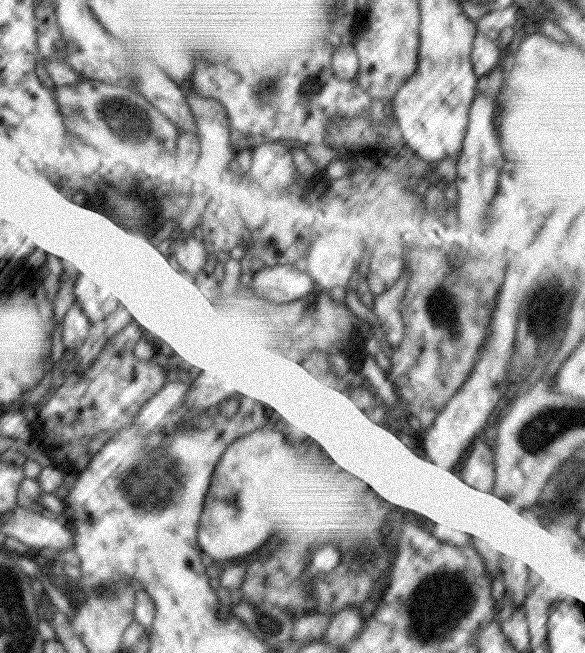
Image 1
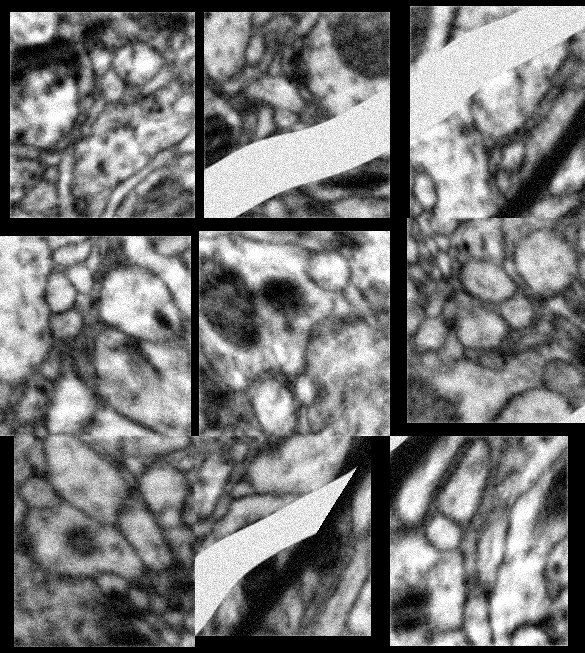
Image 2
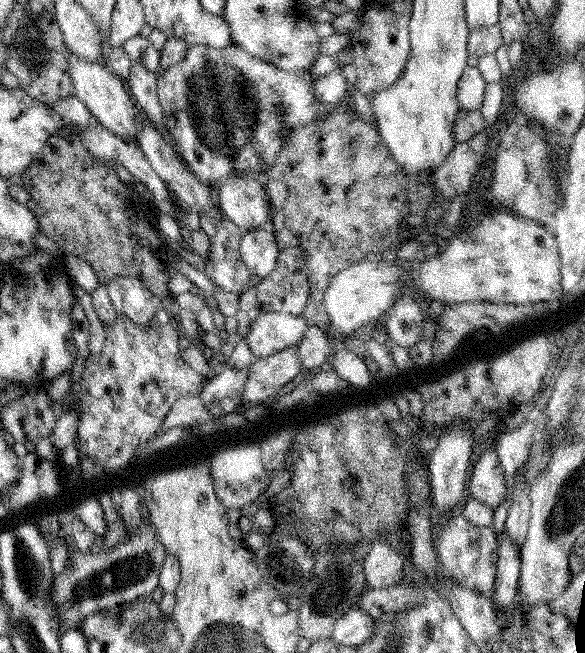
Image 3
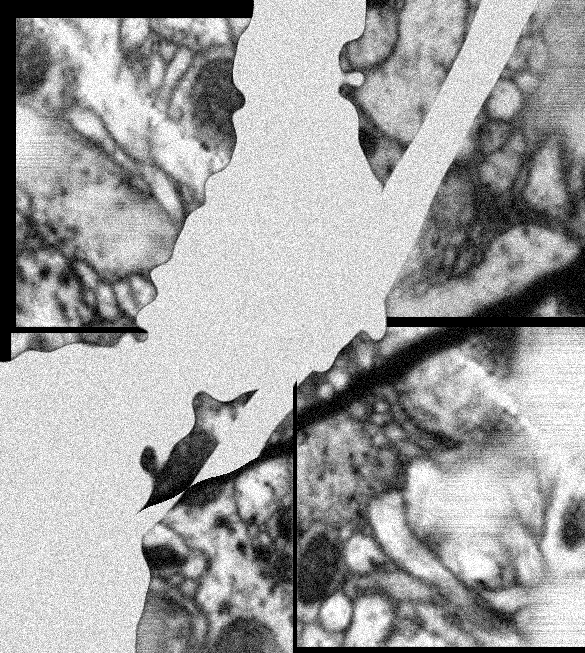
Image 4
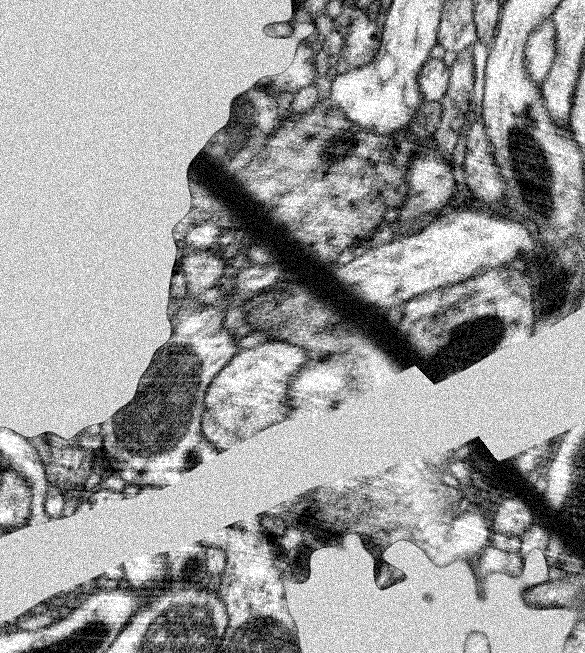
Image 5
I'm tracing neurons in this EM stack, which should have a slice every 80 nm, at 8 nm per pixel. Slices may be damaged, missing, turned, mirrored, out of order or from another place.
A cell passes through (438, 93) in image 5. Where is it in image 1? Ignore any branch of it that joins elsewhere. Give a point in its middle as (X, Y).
(483, 55)

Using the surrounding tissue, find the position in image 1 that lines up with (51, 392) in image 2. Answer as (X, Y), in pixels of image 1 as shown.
(462, 159)

